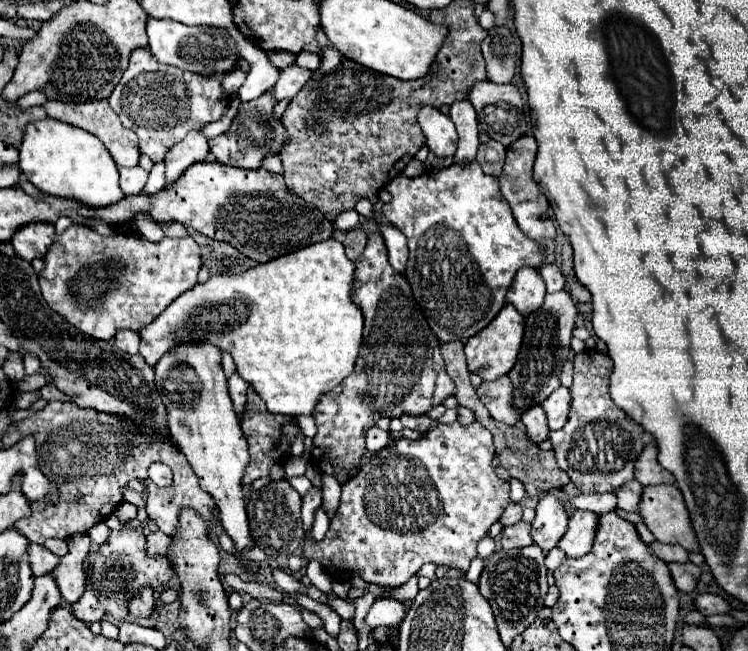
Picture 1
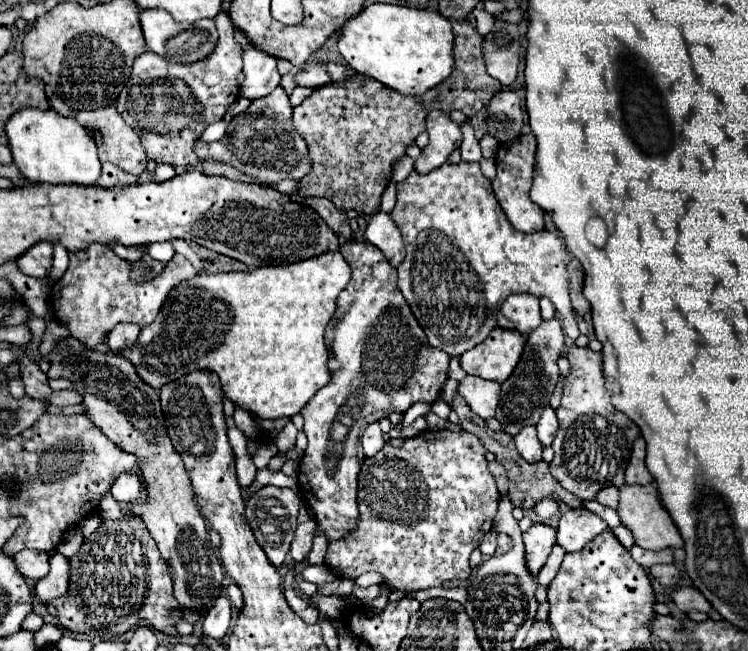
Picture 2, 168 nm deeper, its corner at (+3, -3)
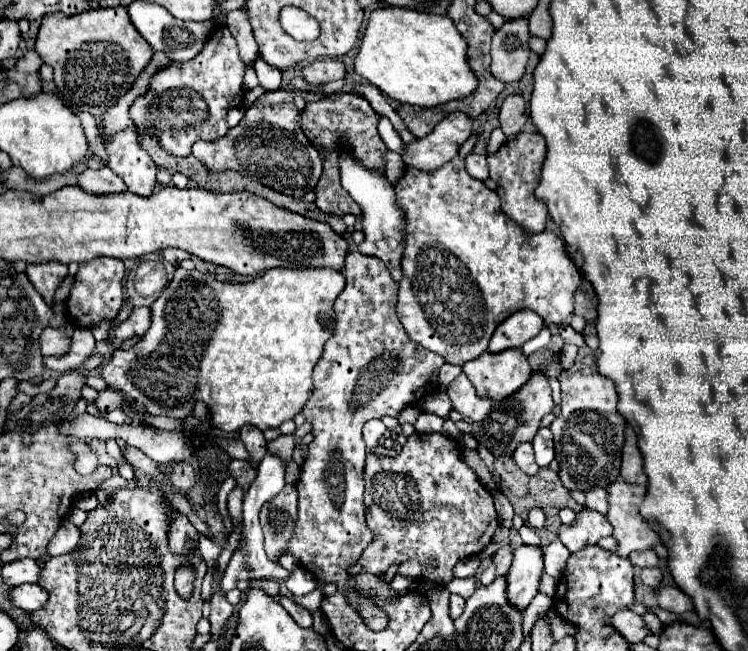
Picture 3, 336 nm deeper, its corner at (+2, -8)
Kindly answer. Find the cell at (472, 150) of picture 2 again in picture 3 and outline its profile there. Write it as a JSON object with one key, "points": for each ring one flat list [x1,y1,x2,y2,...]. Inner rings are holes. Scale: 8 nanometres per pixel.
{"points":[[471,153,471,155,467,155,465,163,467,163,467,171,471,173,471,177,475,177,475,179,481,179,481,181,485,181,485,179,489,177,489,169,487,169,487,159,485,159,483,155]]}

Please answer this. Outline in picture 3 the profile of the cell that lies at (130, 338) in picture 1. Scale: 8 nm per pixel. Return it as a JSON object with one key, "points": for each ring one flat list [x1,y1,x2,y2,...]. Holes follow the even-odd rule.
{"points":[[133,307,129,317,117,325,115,329,115,341,113,341,113,347,119,349,119,345,127,339,127,337,133,337,133,335,145,335,149,325,151,325,151,317,149,317,149,307]]}

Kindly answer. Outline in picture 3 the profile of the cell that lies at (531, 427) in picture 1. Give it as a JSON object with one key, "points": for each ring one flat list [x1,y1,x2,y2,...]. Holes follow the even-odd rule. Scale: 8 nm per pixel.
{"points":[[521,443,517,447,517,451,513,453,513,459,515,459,517,467,521,467,523,473,527,473,527,475,535,475,539,471,539,465,535,463,535,457,533,457,533,445,531,443]]}

